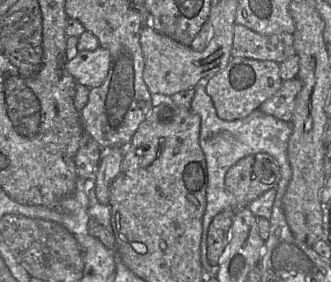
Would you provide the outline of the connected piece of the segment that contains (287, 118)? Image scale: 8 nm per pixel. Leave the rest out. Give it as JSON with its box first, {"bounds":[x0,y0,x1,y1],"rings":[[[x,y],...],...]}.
{"bounds":[259,77,302,122],"rings":[[[298,77],[283,81],[281,88],[269,99],[259,106],[264,114],[273,116],[285,122],[291,122],[295,100],[302,88]]]}

